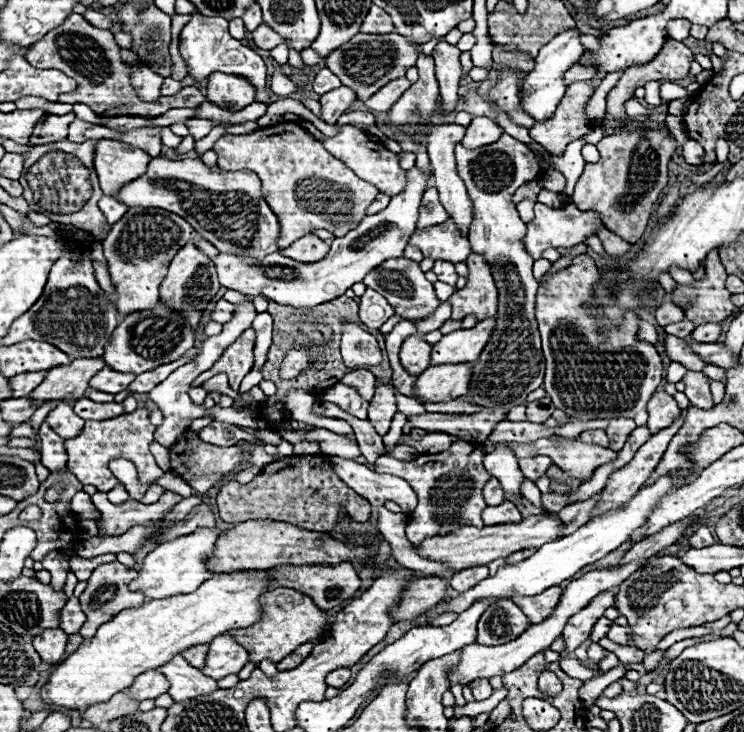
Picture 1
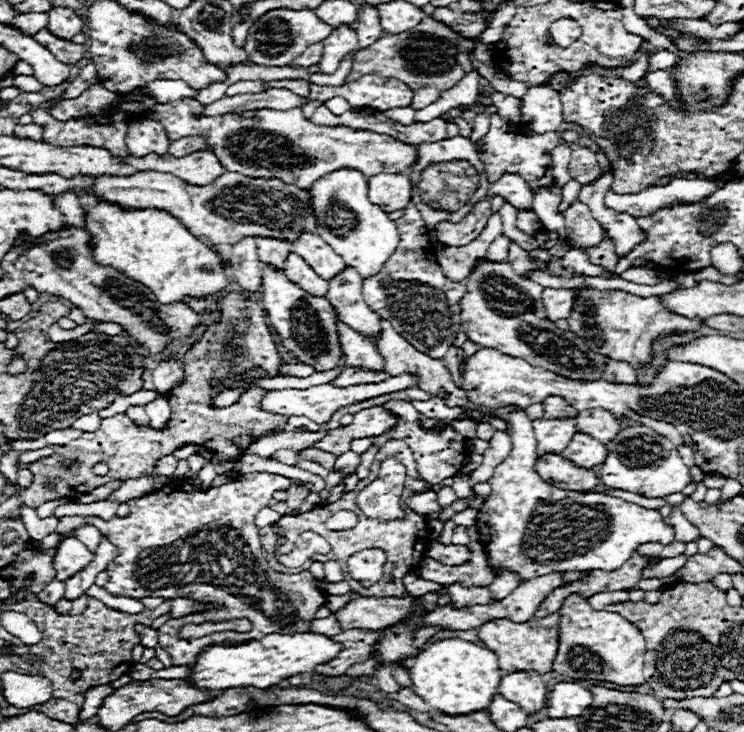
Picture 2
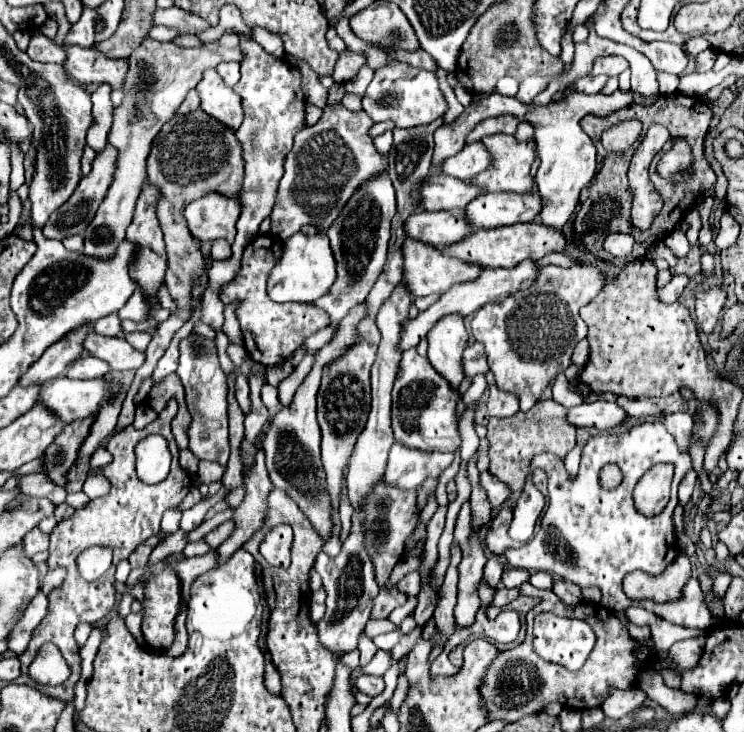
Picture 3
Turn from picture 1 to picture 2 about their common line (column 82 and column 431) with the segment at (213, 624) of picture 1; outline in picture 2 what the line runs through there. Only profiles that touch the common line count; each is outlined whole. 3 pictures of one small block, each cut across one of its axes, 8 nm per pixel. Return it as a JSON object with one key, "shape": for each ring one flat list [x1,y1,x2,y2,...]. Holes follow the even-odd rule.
{"shape":[[446,638,428,644,410,668,416,696,428,702,432,710,444,714,470,714,474,710,484,710,492,696,498,694,500,678,506,674,509,672,498,668,498,656,492,650,462,638]]}

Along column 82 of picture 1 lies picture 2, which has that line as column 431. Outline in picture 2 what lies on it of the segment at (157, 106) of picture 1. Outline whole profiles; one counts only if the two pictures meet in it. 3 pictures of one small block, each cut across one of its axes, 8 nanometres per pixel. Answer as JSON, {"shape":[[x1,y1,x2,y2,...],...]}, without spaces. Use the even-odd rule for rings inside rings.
{"shape":[[426,16,418,26,414,26,408,32,402,32,402,36,386,34,378,38,378,42,374,42,370,48,360,50,358,58,354,58,354,66,346,82,358,80,364,74,372,74,372,68,378,68,380,76,396,78,408,84,414,92,410,108,422,110,430,102,436,102,442,96,442,92,456,86,466,76,466,72,472,70,472,64,468,60,468,42,458,38,454,30,450,30,448,26,442,26,434,18]]}

